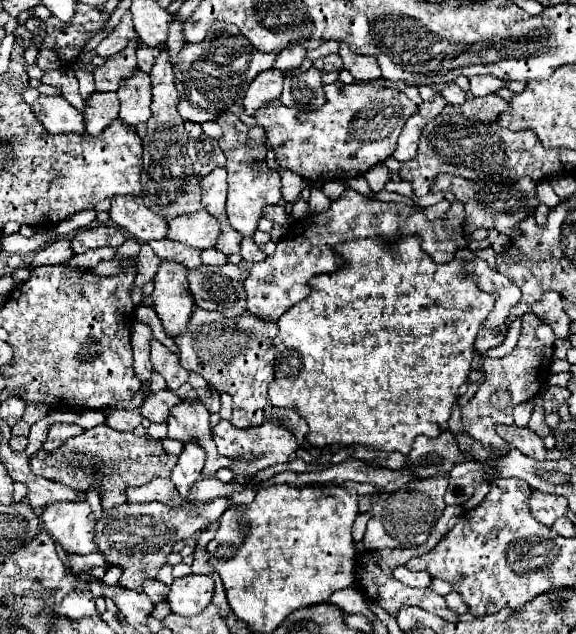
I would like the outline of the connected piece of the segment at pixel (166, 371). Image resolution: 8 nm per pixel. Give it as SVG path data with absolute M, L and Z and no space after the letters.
M150 339L150 355L152 355L152 365L154 371L158 371L164 379L170 391L180 389L188 381L188 371L178 363L178 357L164 347L158 339Z

